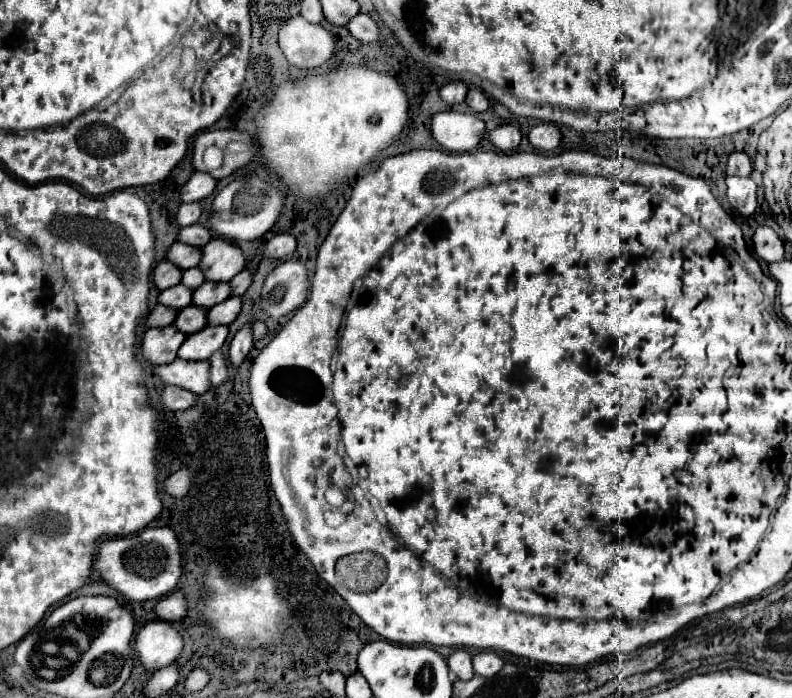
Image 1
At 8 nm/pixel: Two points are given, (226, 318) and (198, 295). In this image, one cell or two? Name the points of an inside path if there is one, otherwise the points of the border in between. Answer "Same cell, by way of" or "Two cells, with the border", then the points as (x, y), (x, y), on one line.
Two cells, with the border (206, 310), (209, 310), (209, 308), (212, 308), (213, 306), (220, 304), (221, 302), (224, 302), (225, 300), (227, 300), (227, 298), (230, 297)

